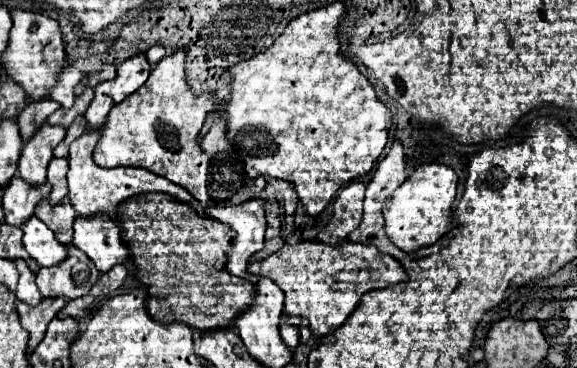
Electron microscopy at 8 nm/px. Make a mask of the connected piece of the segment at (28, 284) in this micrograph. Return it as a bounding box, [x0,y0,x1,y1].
[16,260,42,304]

